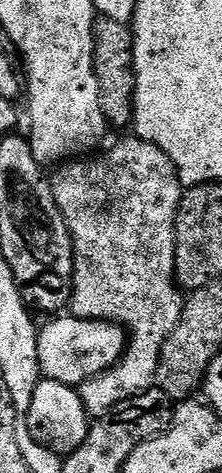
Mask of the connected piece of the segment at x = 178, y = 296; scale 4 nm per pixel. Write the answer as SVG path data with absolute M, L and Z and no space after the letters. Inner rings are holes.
M135 137L124 139L109 151L103 151L57 166L56 176L53 174L50 179L58 209L62 209L72 234L72 254L76 257L71 310L94 313L95 318L101 321L115 321L130 336L120 360L109 371L87 379L78 388L85 408L92 417L105 415L122 401L153 390L164 342L170 333L174 333L186 302L185 292L176 281L176 218L185 188L175 164L158 145Z

